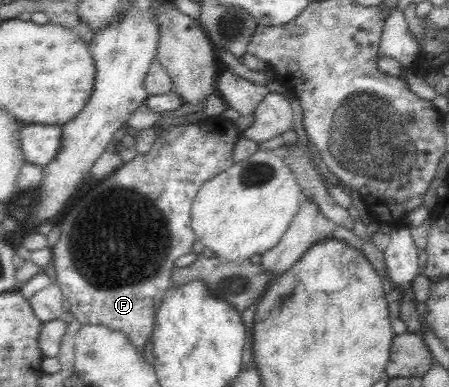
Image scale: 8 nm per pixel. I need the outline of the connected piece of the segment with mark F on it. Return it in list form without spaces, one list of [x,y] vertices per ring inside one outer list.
[[[213,116],[206,120],[203,118],[202,122],[192,120],[190,124],[185,124],[184,126],[169,126],[168,132],[157,137],[152,143],[149,153],[145,155],[138,154],[133,160],[123,163],[113,175],[101,182],[97,187],[93,187],[85,197],[81,197],[75,203],[75,207],[63,219],[59,241],[51,249],[51,263],[57,273],[56,283],[63,292],[64,298],[70,302],[70,311],[75,314],[79,323],[83,326],[88,324],[103,324],[109,326],[109,328],[119,329],[121,332],[127,334],[129,340],[133,342],[133,345],[137,346],[143,352],[143,346],[149,337],[151,337],[152,331],[154,330],[157,309],[163,305],[163,299],[171,290],[170,273],[175,268],[173,262],[179,259],[181,255],[187,255],[191,251],[191,245],[195,243],[196,235],[192,228],[191,217],[193,200],[197,197],[199,189],[201,189],[202,185],[205,185],[205,182],[209,182],[217,177],[217,175],[224,173],[234,163],[231,150],[240,139],[240,135],[241,131],[237,129],[233,121],[219,120],[219,116]]]

